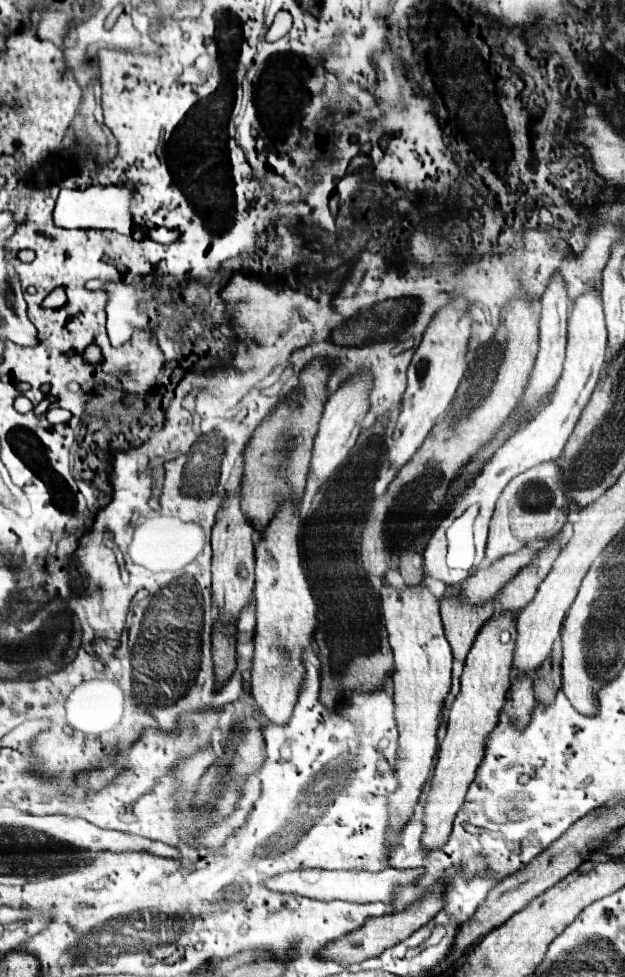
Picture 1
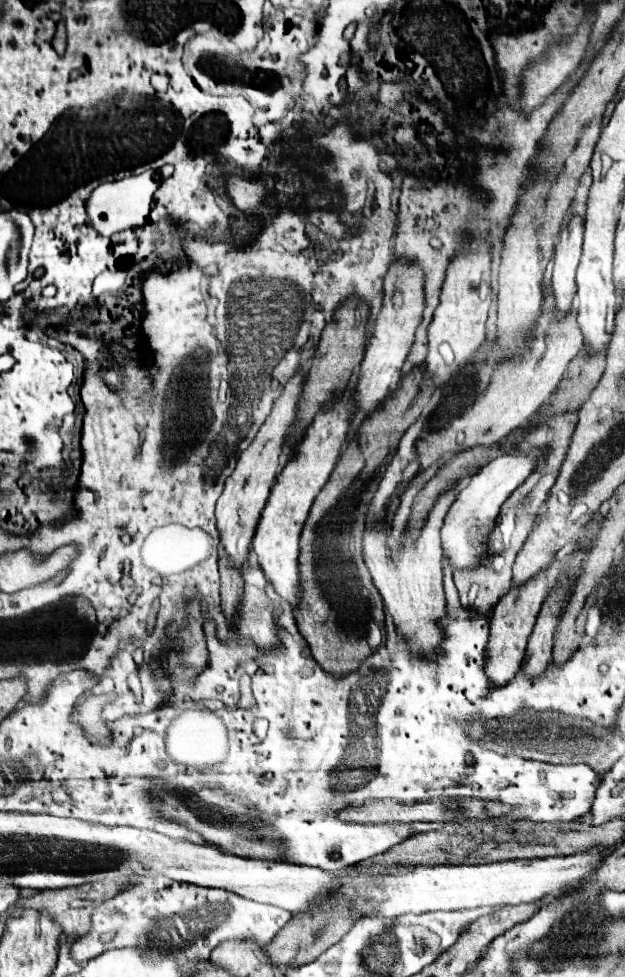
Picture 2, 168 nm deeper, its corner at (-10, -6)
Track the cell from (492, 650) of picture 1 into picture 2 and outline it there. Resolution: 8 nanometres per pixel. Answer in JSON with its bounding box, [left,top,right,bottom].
[485,571,549,685]

